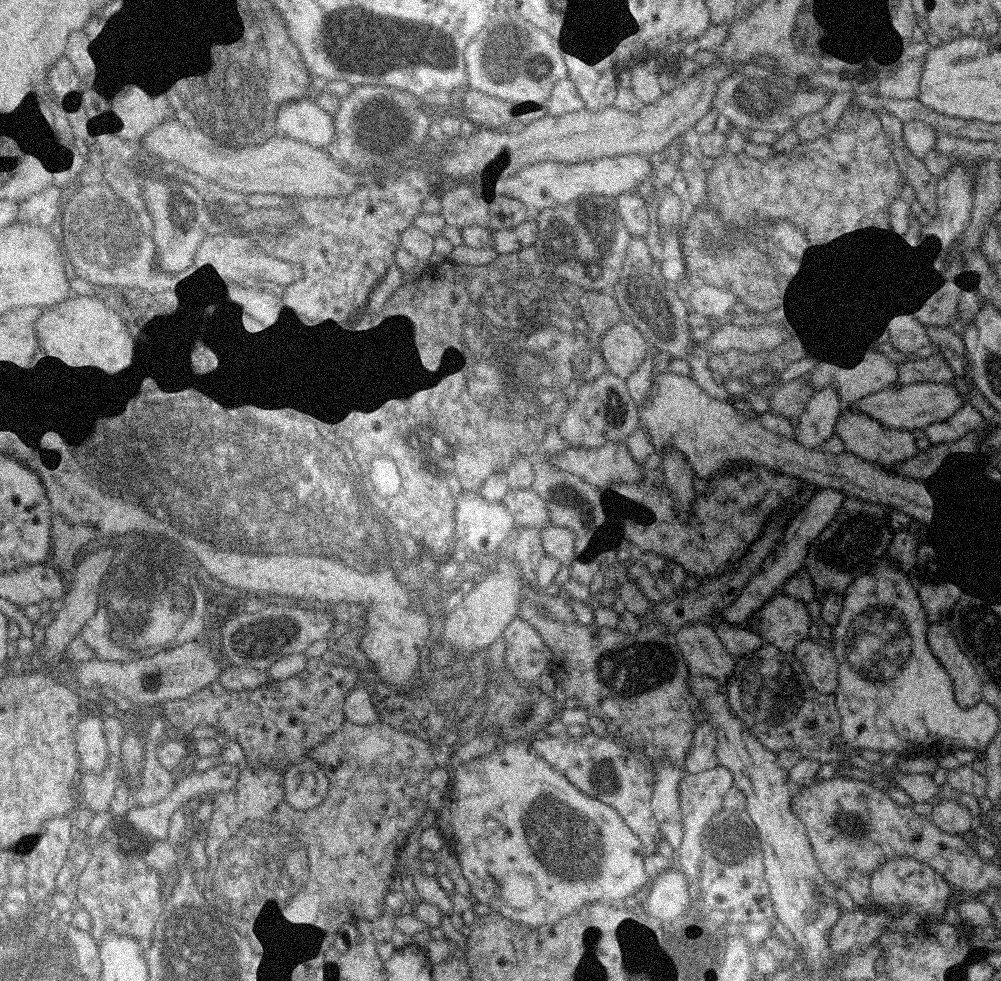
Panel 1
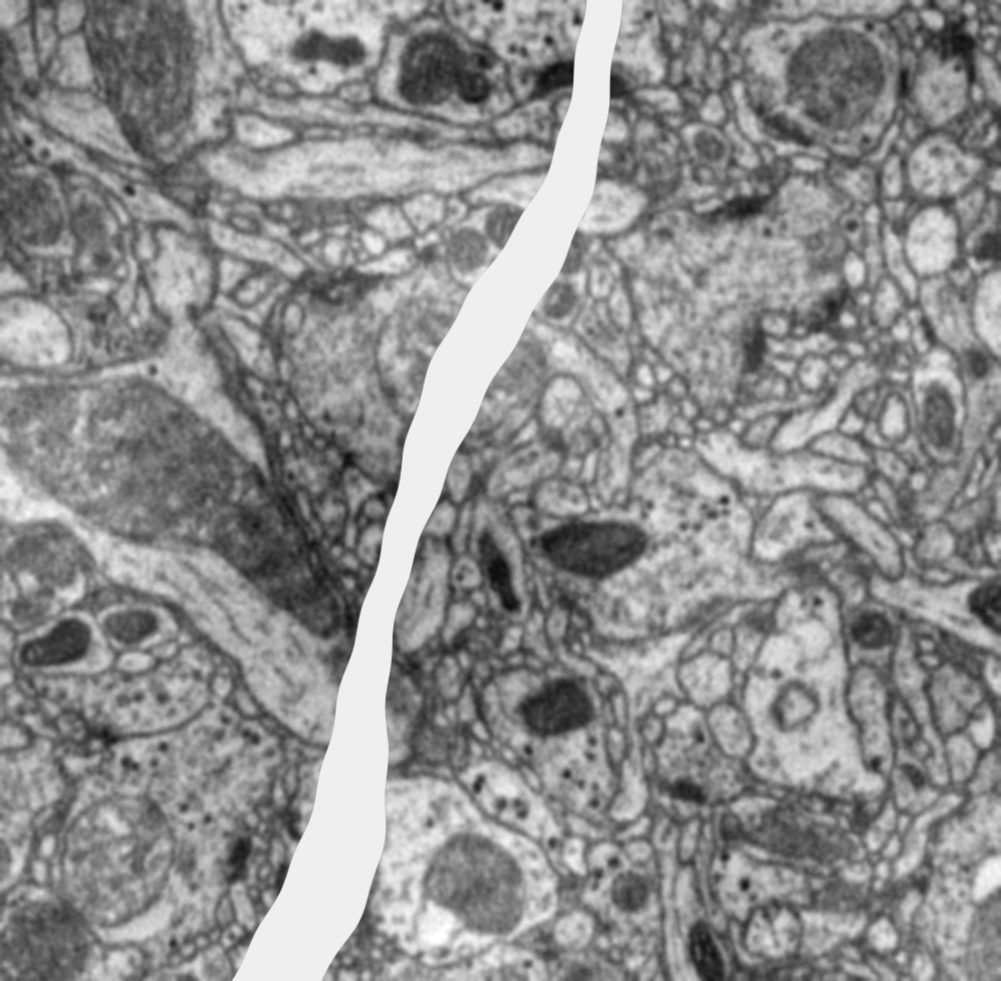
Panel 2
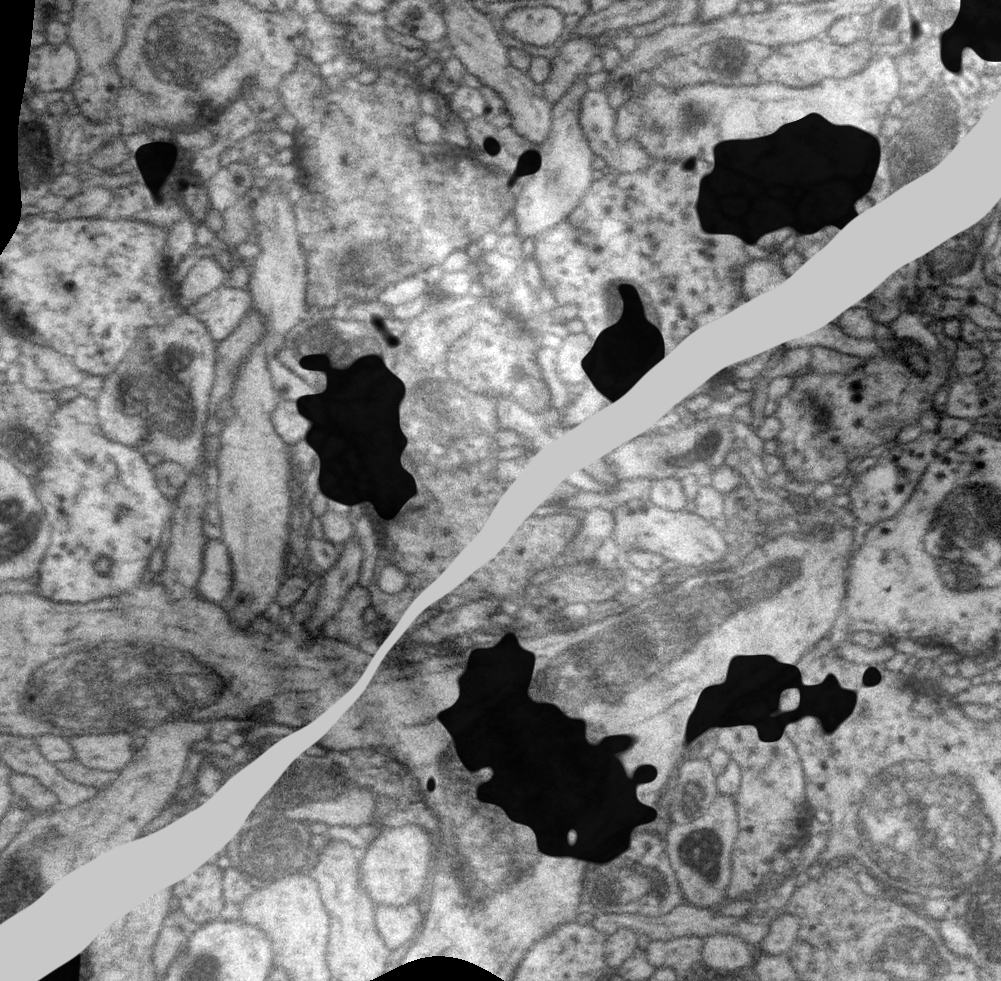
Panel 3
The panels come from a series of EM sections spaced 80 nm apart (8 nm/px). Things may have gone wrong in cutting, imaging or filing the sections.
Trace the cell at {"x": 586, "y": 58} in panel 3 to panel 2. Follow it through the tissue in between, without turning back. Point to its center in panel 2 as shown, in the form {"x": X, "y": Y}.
{"x": 835, "y": 444}

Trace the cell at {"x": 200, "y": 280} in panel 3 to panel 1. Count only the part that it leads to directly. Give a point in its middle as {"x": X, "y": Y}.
{"x": 646, "y": 83}

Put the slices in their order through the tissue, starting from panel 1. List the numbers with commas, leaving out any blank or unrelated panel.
1, 2, 3

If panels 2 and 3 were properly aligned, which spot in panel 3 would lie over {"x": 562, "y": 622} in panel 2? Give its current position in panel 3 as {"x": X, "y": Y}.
{"x": 729, "y": 398}

